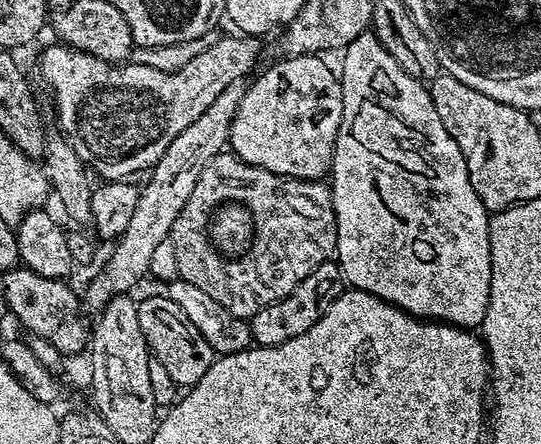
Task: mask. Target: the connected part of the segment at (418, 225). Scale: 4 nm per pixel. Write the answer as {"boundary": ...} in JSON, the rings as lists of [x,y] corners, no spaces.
{"boundary":[[[365,31],[341,54],[342,69],[340,80],[343,93],[343,115],[340,119],[339,131],[335,137],[332,176],[332,200],[334,202],[334,222],[338,228],[338,247],[336,260],[342,269],[343,282],[349,288],[371,293],[381,301],[395,305],[412,317],[431,323],[457,325],[459,329],[477,330],[482,324],[492,283],[492,259],[490,258],[490,218],[486,212],[480,195],[472,187],[472,179],[468,175],[468,167],[464,163],[464,155],[460,147],[456,147],[456,139],[448,135],[444,123],[440,123],[440,115],[432,101],[429,88],[417,77],[413,77],[400,67],[396,59],[380,43],[380,39],[372,31]]]}

